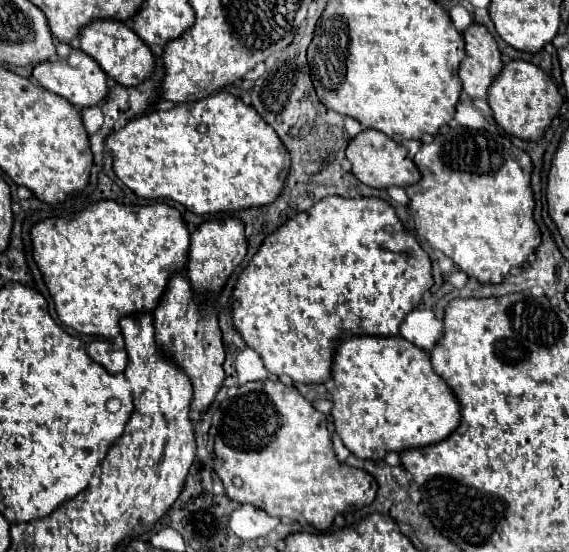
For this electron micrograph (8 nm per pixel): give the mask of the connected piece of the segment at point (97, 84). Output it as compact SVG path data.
M73 50L69 54L69 58L65 60L55 60L55 62L41 62L33 68L33 78L37 78L39 86L53 92L53 94L61 94L65 100L69 100L73 106L77 108L89 108L89 106L99 106L107 94L107 74L99 68L99 64L87 56L83 50Z

